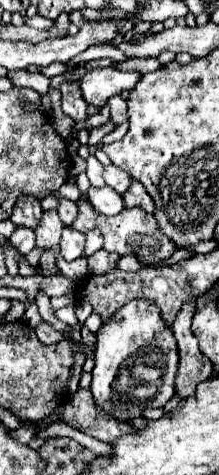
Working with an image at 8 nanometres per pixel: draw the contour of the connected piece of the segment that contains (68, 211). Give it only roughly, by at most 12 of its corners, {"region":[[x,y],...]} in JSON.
{"region":[[59,199],[57,213],[65,225],[77,217],[77,205],[69,199]]}

